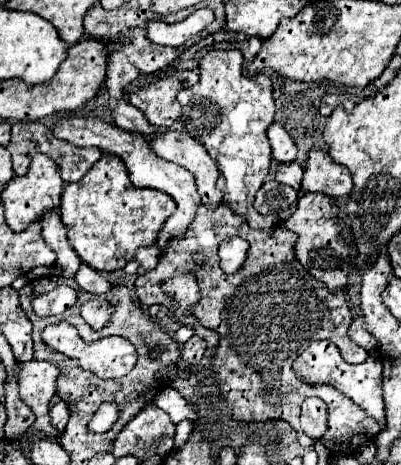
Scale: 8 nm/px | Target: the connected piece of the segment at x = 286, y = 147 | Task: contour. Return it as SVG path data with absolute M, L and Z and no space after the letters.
M274 122L268 128L268 138L270 138L270 144L272 144L272 158L276 162L288 164L288 162L296 160L296 144L280 124Z

